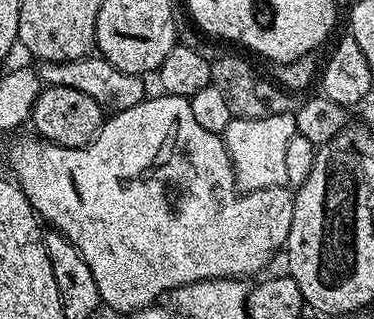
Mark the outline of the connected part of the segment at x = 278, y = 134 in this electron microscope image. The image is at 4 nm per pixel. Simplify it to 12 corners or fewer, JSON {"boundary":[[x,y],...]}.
{"boundary":[[293,113],[231,117],[224,135],[242,192],[285,186]]}

